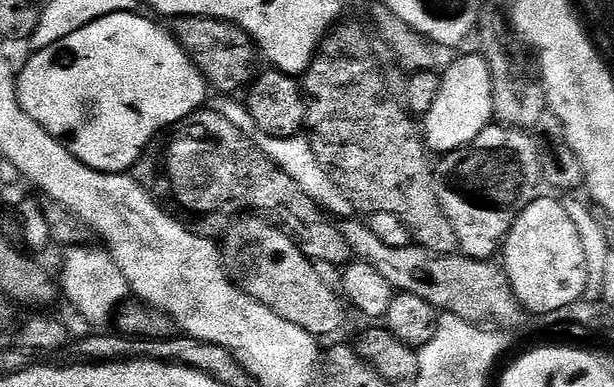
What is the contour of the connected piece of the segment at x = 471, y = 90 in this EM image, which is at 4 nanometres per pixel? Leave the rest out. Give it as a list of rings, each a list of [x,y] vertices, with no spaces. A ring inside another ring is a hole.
[[[483,55],[460,56],[443,69],[438,98],[422,118],[422,135],[427,151],[435,154],[456,152],[472,145],[494,120],[494,90],[487,59]]]

